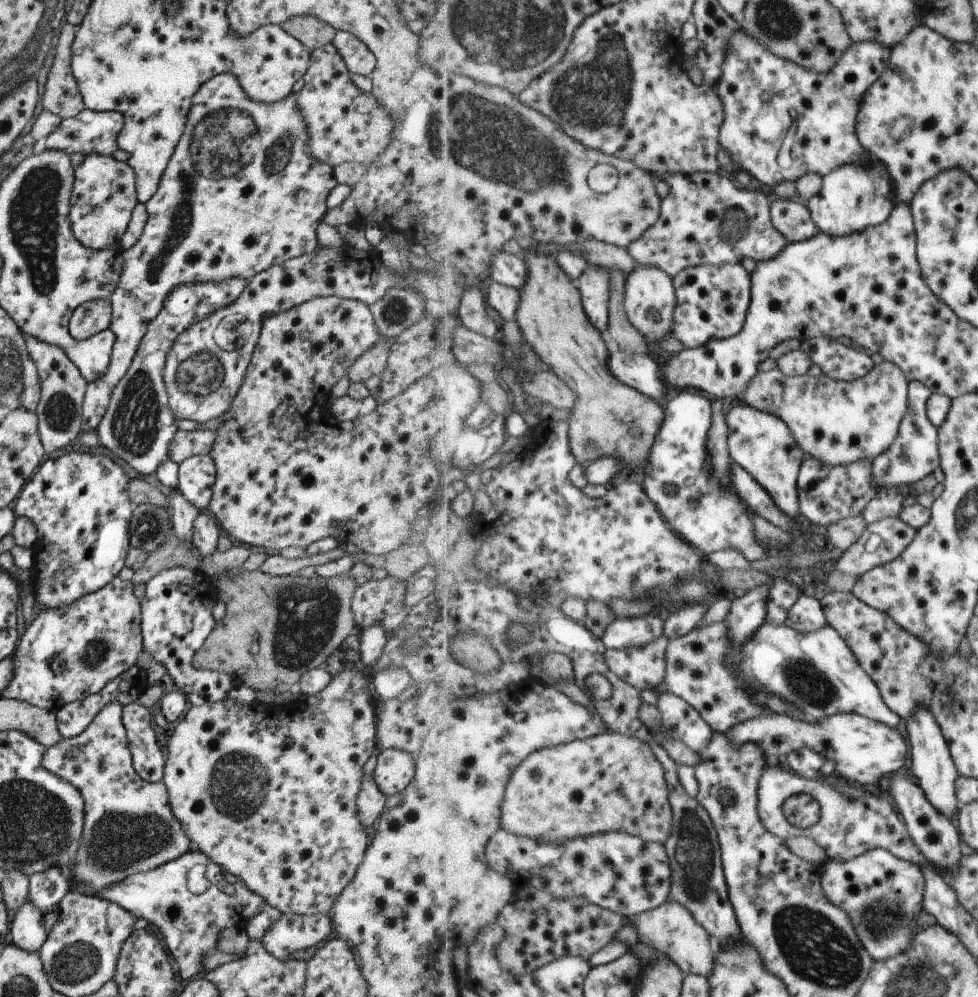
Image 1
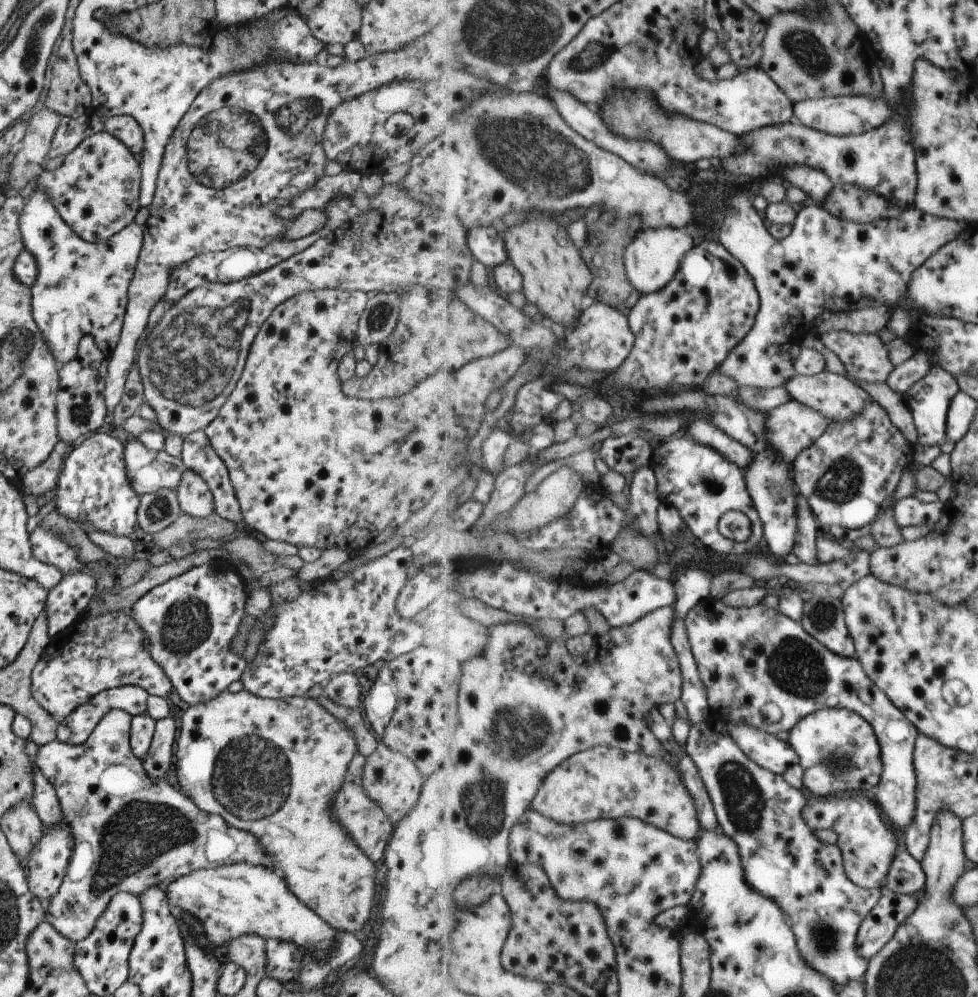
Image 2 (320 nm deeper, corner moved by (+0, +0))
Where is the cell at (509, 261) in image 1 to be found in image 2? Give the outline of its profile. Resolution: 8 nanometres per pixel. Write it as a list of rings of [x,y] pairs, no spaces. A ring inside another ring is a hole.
[[[493,227],[472,228],[469,243],[476,260],[493,269],[510,258],[503,235]]]

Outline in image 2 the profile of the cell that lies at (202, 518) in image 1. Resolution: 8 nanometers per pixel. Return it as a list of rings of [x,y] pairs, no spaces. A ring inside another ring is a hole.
[[[184,469],[175,491],[180,512],[183,514],[201,518],[214,510],[207,483],[191,469]]]

